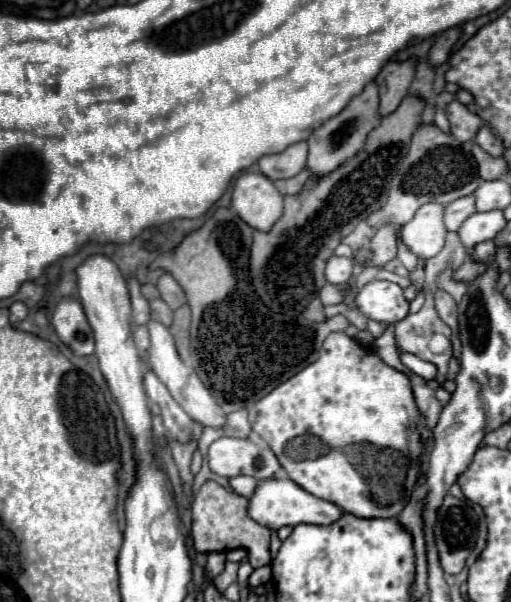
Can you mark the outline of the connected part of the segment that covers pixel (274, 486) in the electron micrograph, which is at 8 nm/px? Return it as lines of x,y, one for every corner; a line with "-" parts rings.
273,478
259,484
253,498
249,500
249,516
259,522
261,526
267,526
271,530
279,530
281,526
297,526
297,524
317,524
317,526
329,526
337,522
343,516
343,510
335,506
333,502
321,500
309,492
305,492
301,486
297,486
289,478

